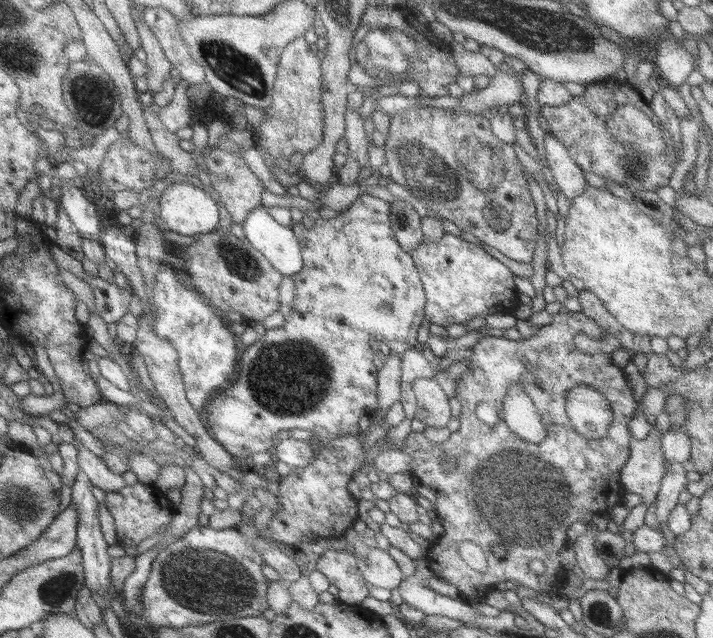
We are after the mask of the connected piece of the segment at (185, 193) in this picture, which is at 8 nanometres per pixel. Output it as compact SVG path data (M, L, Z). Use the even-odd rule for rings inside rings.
M191 183L170 184L160 198L160 217L182 236L212 233L220 228L220 208L213 190Z

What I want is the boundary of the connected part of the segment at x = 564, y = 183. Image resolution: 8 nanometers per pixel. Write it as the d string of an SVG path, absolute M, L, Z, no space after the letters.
M553 135L544 136L544 150L554 177L554 186L570 201L570 205L574 204L576 198L581 196L588 186L583 171L569 156L568 148Z

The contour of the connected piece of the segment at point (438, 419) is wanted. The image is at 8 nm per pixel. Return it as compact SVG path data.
M416 379L413 384L414 400L416 400L415 418L421 420L426 427L444 428L448 426L448 421L452 418L448 396L442 391L436 379Z

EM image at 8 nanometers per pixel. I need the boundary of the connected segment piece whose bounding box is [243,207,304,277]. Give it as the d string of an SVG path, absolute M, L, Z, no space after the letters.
M262 207L250 214L243 228L253 248L265 254L282 274L293 277L302 272L304 251L293 226L282 226Z

